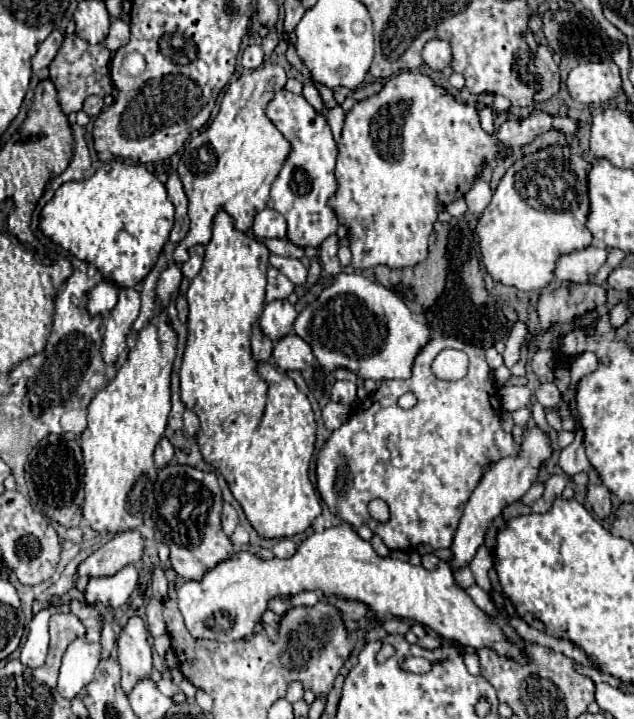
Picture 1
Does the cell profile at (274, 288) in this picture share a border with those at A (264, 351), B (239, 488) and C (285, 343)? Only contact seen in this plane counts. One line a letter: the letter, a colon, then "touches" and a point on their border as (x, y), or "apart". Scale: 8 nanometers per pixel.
A: apart
B: touches (266, 284)
C: apart

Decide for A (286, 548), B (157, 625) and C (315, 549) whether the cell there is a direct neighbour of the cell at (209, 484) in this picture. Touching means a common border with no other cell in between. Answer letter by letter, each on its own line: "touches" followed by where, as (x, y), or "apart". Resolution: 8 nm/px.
A: apart
B: apart
C: touches (207, 569)

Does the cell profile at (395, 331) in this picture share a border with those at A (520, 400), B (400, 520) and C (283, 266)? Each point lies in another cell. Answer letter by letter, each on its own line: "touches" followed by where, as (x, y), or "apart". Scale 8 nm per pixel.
A: apart
B: touches (412, 364)
C: apart

